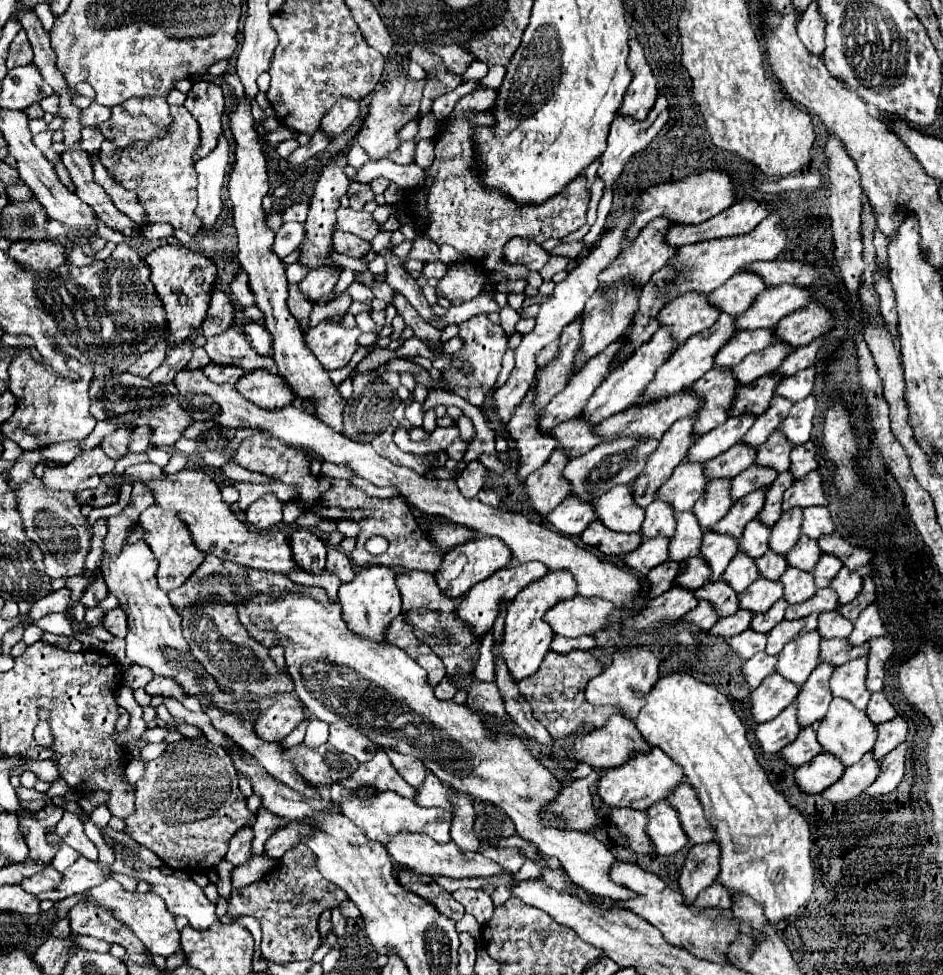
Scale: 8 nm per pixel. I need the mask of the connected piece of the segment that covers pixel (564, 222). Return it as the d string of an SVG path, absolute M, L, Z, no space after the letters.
M490 111L476 113L472 121L454 119L442 121L436 129L436 157L426 175L434 177L434 185L426 193L426 209L430 213L430 223L424 229L428 239L436 245L452 245L456 251L466 253L480 265L486 273L502 271L508 279L526 279L528 269L518 265L506 265L502 259L504 245L514 239L530 239L534 243L542 243L550 237L566 237L580 229L586 223L586 209L590 201L590 193L586 189L584 175L576 177L560 195L548 199L542 205L518 207L510 197L500 195L500 191L484 189L476 167L478 159L472 145L472 127L476 125L492 125L494 117Z

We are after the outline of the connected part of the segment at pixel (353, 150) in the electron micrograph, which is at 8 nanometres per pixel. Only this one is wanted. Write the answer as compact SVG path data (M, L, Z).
M354 143L350 149L348 149L348 165L352 165L352 167L356 167L356 169L360 169L364 163L368 161L368 155L366 155L366 151L358 145L358 143Z

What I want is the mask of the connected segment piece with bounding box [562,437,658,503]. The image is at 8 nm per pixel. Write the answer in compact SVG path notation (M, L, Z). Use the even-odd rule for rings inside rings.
M616 437L606 439L594 449L590 449L586 455L580 455L576 459L570 459L568 465L562 471L562 477L570 483L570 495L576 495L580 501L594 501L602 493L610 491L614 485L630 485L636 475L644 469L644 463L648 461L648 455L658 447L654 439L634 439L634 437Z

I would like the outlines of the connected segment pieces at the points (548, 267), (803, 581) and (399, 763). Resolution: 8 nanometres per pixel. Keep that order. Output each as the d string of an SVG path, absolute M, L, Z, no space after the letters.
M551 256L550 261L548 261L548 263L546 263L538 273L542 275L542 279L544 279L544 281L550 281L554 273L558 273L558 271L566 269L566 265L568 265L569 261L570 259L568 259L568 257Z
M788 567L784 571L784 575L780 577L782 585L784 585L784 599L794 605L794 603L804 603L806 599L812 599L812 595L816 593L814 587L814 579L812 573Z
M378 747L378 749L388 755L390 763L392 763L392 767L398 771L398 775L400 775L406 783L410 783L412 787L418 787L418 783L426 777L426 773L428 773L426 767L424 767L420 761L412 759L410 755L402 755L402 753L398 753L396 749L390 749L390 747Z

